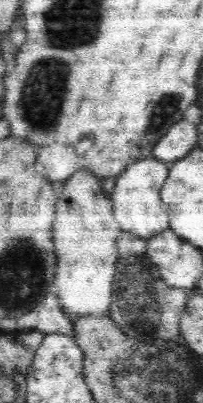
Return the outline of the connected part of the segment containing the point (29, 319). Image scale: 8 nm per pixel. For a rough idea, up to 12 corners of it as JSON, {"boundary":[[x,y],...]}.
{"boundary":[[47,294],[17,321],[18,331],[74,337],[56,294]]}

